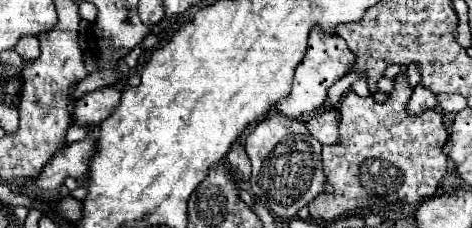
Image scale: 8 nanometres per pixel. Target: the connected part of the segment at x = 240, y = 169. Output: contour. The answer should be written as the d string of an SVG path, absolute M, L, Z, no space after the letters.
M237 139L231 145L231 149L227 153L227 161L237 171L237 175L241 177L241 181L247 181L249 179L249 175L251 175L251 163L249 163L249 157L247 157L243 145L241 145L241 139Z

